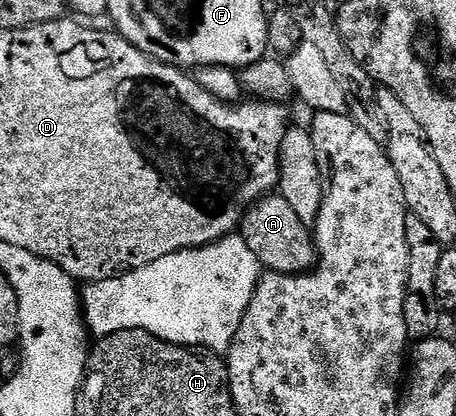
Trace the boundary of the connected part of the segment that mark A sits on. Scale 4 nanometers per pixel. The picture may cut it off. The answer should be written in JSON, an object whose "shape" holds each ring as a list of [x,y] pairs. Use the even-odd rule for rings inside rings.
{"shape":[[[274,192],[258,200],[245,211],[245,218],[239,227],[239,234],[245,238],[248,248],[255,252],[266,271],[275,274],[308,274],[317,264],[319,251],[315,245],[310,227]]]}

